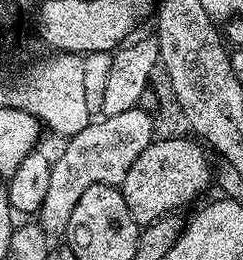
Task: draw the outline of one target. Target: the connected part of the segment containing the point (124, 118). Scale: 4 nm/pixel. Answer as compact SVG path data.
M138 106L114 116L102 115L94 119L79 134L64 141L65 149L52 161L51 183L47 186L47 198L39 213L41 229L50 238L64 237L69 230L71 214L79 203L79 197L96 184L119 186L127 172L135 163L135 158L147 150L155 137L153 134L154 117Z

